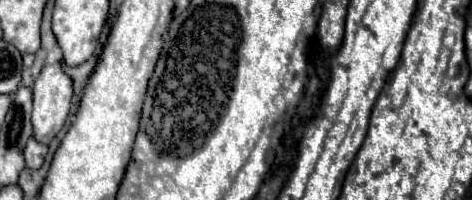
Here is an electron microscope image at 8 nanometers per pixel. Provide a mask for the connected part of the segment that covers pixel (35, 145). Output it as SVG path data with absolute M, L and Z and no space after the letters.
M31 137L27 141L27 147L25 147L25 161L27 161L27 167L29 169L39 169L43 165L43 159L47 155L47 145L45 143L39 143L35 137Z

